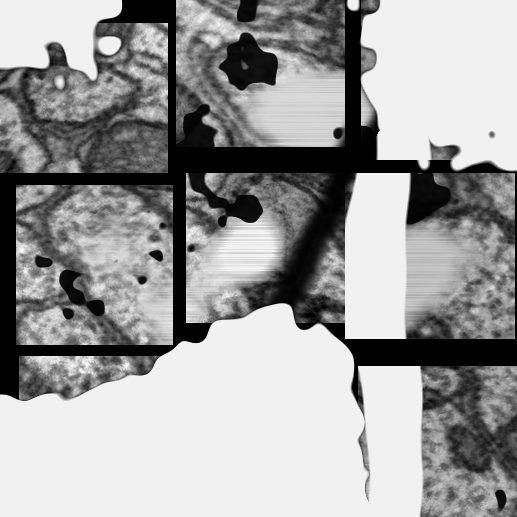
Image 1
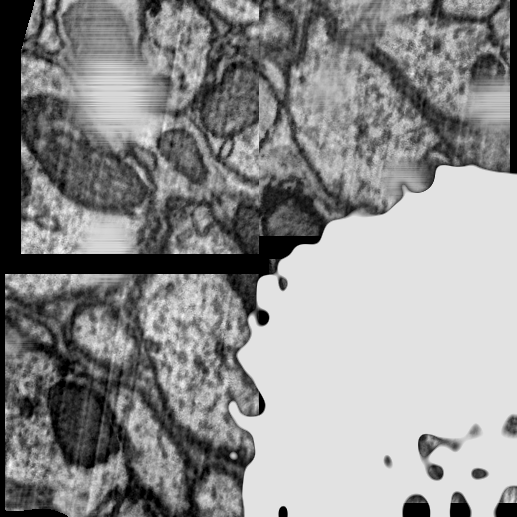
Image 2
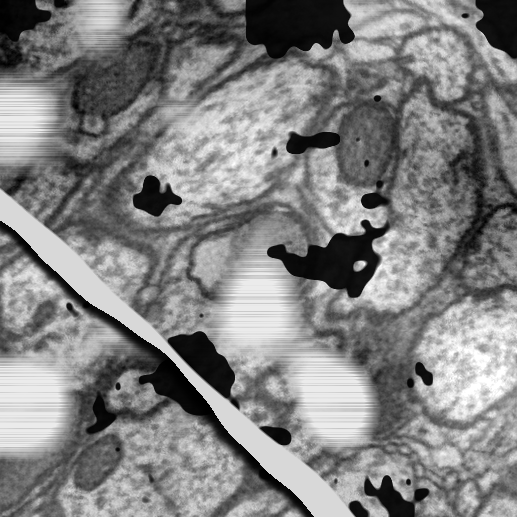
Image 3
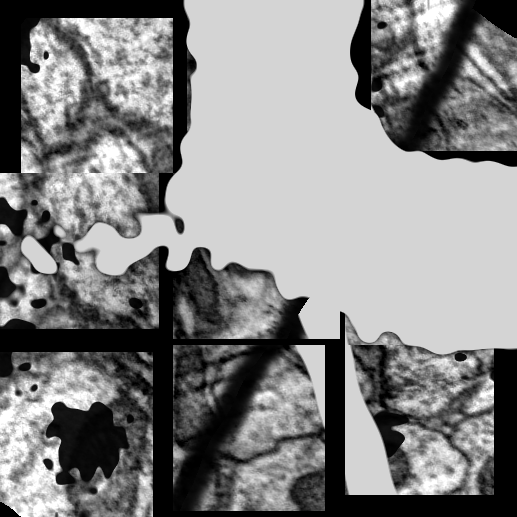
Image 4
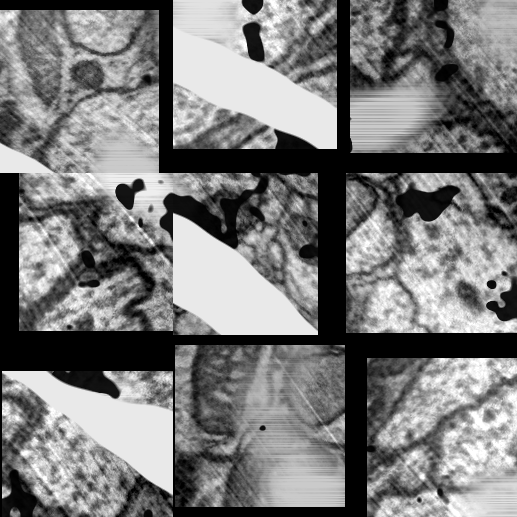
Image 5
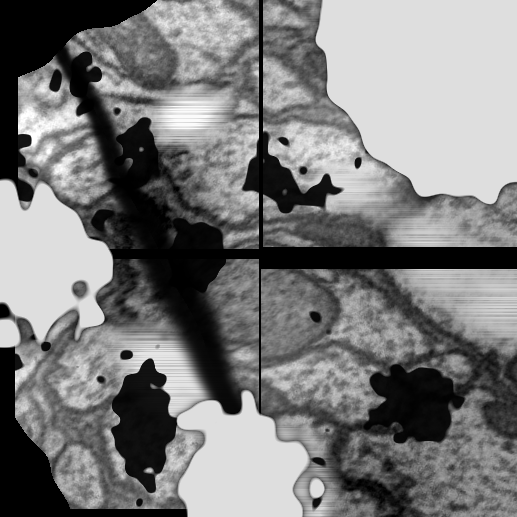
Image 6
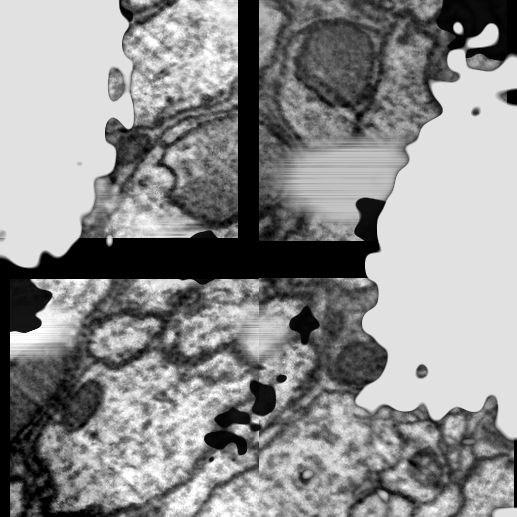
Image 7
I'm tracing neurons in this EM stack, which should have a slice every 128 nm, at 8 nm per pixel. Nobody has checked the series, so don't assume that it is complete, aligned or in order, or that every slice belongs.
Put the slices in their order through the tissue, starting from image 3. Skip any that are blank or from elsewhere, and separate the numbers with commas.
3, 7, 6, 1, 2, 4, 5

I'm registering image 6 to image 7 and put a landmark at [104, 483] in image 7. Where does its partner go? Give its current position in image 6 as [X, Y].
[506, 494]

